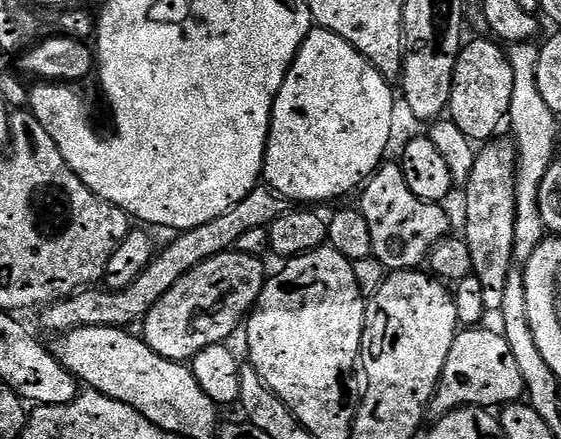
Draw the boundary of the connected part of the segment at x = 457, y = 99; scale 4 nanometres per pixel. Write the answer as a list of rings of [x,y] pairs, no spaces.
[[[475,38],[479,39],[464,46],[455,66],[449,116],[465,138],[490,141],[500,134],[499,126],[508,122],[511,113],[513,65],[509,65],[506,50],[494,38]]]

